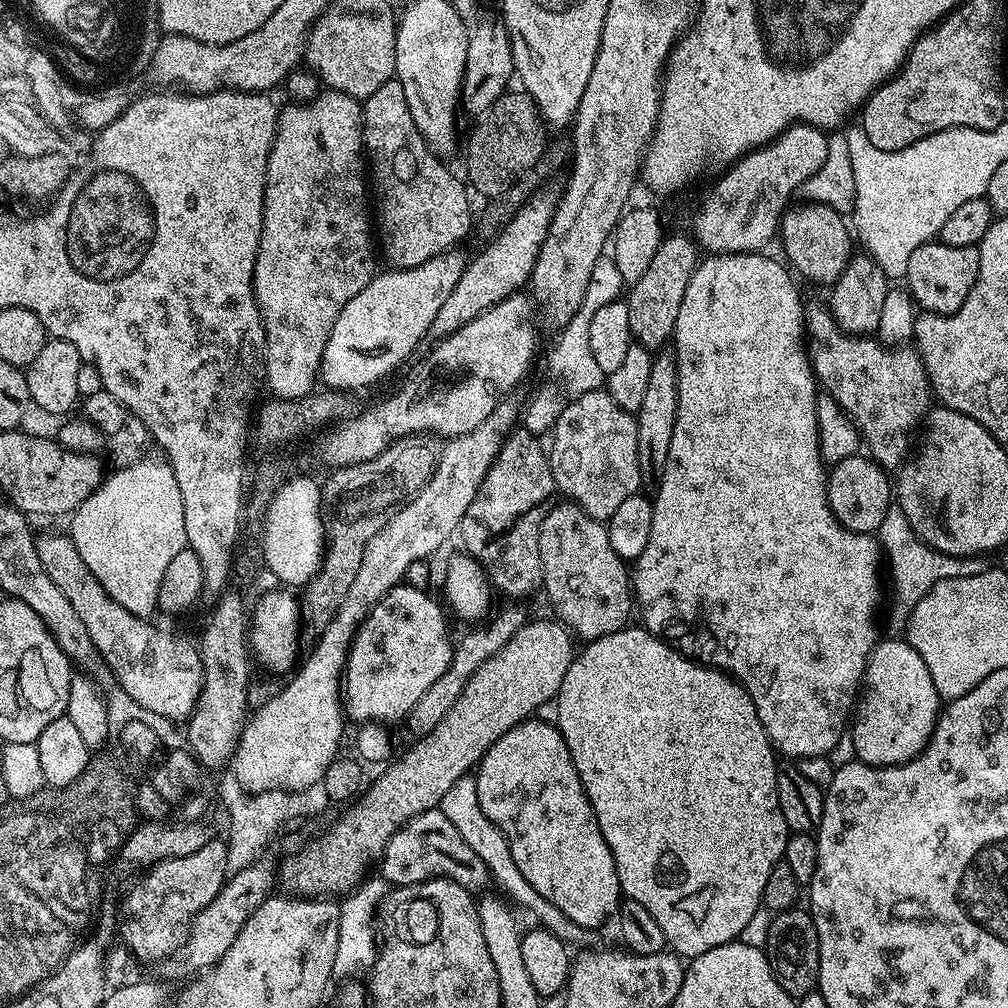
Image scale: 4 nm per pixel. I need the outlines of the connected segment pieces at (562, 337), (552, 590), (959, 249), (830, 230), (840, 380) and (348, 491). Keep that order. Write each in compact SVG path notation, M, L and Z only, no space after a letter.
M610 254L599 256L590 272L590 280L587 283L586 295L582 300L581 306L575 312L574 317L570 318L567 326L562 328L557 335L559 338L550 352L548 362L551 368L566 380L567 386L575 395L599 391L605 383L606 375L600 370L591 351L589 341L590 325L598 309L619 299L625 286L626 283L613 257Z
M600 534L597 540L541 539L540 557L544 563L542 588L546 590L553 610L557 612L553 613L565 628L575 633L579 639L581 636L581 641L591 642L629 627L632 608L634 612L634 584L630 579L629 565L618 554L614 554L614 546L610 546L607 534Z
M929 242L918 246L918 250L910 254L910 266L906 266L906 287L913 301L923 311L937 312L943 316L960 309L977 278L978 247Z
M801 203L797 208L789 207L780 219L778 244L780 242L784 247L783 259L806 279L831 286L840 277L842 270L846 270L854 255L854 236L850 231L849 221L840 211L828 205Z
M824 306L807 309L806 351L819 387L829 392L838 406L842 406L845 414L855 422L863 443L869 448L867 451L871 459L885 470L899 469L909 455L908 443L912 440L912 431L921 427L934 404L932 384L928 380L920 353L912 346L889 346L868 334L854 336L844 332Z
M431 434L403 436L377 457L335 469L328 481L323 481L323 513L326 517L326 551L324 562L313 580L302 592L302 640L312 646L326 630L334 614L346 598L370 538L413 500L426 486L440 460L442 444Z

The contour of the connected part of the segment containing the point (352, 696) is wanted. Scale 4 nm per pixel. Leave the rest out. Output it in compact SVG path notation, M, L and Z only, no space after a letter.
M408 582L401 583L399 586L391 588L390 591L378 601L368 612L368 616L361 622L356 630L356 636L352 639L352 643L348 650L348 664L344 668L342 677L342 703L344 711L349 721L355 722L379 722L385 726L392 726L395 720L403 721L409 710L418 702L418 698L422 698L422 694L426 694L426 690L430 690L433 682L438 682L438 678L442 678L442 674L446 674L446 670L452 661L452 649L454 647L453 637L448 637L448 624L444 621L445 609L432 596L427 596L420 588L411 588Z

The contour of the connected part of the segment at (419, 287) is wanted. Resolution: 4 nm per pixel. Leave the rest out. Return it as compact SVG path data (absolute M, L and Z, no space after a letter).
M457 246L448 249L447 252L440 256L430 258L426 262L422 262L422 266L414 266L413 268L392 268L384 272L384 270L377 271L373 276L372 281L366 286L366 290L358 290L358 294L354 294L354 298L350 298L346 302L346 306L342 306L342 314L338 314L338 322L334 322L334 330L330 330L330 338L326 342L326 350L320 359L320 374L319 379L324 380L329 389L332 390L349 390L348 388L368 388L371 384L379 382L383 376L388 376L420 343L424 340L424 335L427 337L432 331L432 323L434 318L438 318L438 310L442 310L446 298L450 298L450 294L454 290L454 286L458 286L458 278L462 278L462 274L468 269L468 261L470 259L469 253L463 252L463 247Z

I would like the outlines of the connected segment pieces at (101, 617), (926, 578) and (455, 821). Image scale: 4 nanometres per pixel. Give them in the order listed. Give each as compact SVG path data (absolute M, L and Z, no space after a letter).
M44 532L36 536L36 549L38 550L38 560L42 562L42 568L54 578L54 586L70 598L70 606L78 610L78 618L82 618L82 623L86 625L86 634L90 634L90 642L100 653L100 659L116 675L115 683L138 706L150 710L159 716L165 716L167 720L173 722L187 721L195 710L199 700L200 691L203 688L203 660L200 657L200 649L195 643L183 640L180 636L175 636L172 632L163 632L160 628L155 628L152 624L147 624L147 619L141 618L135 612L128 612L118 602L114 602L111 596L106 594L106 590L94 578L94 574L88 569L88 564L82 562L82 554L78 554L76 543L72 541L71 535L60 532Z
M896 502L892 503L886 510L886 518L882 518L882 526L878 533L878 543L882 549L883 559L886 561L887 575L888 572L892 575L892 601L889 604L887 601L886 604L886 612L888 608L887 635L892 638L900 638L907 633L908 619L914 610L914 606L918 606L918 602L922 602L922 598L926 598L926 594L935 584L942 582L946 578L978 574L984 571L986 567L985 561L979 556L951 556L950 554L942 554L930 547L925 540L919 540L906 518L906 514L900 509L899 503Z
M465 774L454 786L450 786L450 791L447 792L446 798L442 798L439 809L442 814L446 814L448 821L453 824L454 830L458 830L458 834L462 834L466 846L470 846L470 850L474 850L474 854L478 854L478 858L482 858L482 862L488 867L491 879L504 890L503 895L517 909L525 908L536 919L533 921L539 927L550 930L566 945L595 945L592 943L595 942L597 933L593 929L578 926L578 922L566 918L566 914L562 914L562 910L558 910L558 906L554 906L554 902L546 902L546 898L542 898L542 894L538 894L538 890L534 890L534 886L530 886L530 882L526 882L526 878L522 878L522 870L518 870L517 864L514 863L514 854L510 854L510 846L506 842L502 830L498 830L498 826L494 826L494 822L490 822L490 818L486 818L482 806L476 801L475 775Z

